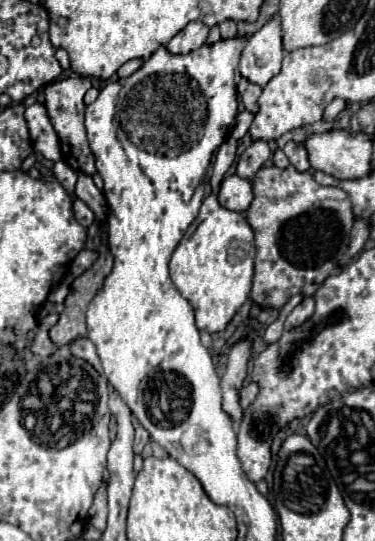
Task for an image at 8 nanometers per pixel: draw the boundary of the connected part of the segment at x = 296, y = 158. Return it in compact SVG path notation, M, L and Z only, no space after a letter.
M287 142L285 148L283 148L285 156L289 158L289 162L299 170L299 172L307 172L311 166L309 166L309 160L307 160L307 152L303 148L303 144L295 144L295 142Z

